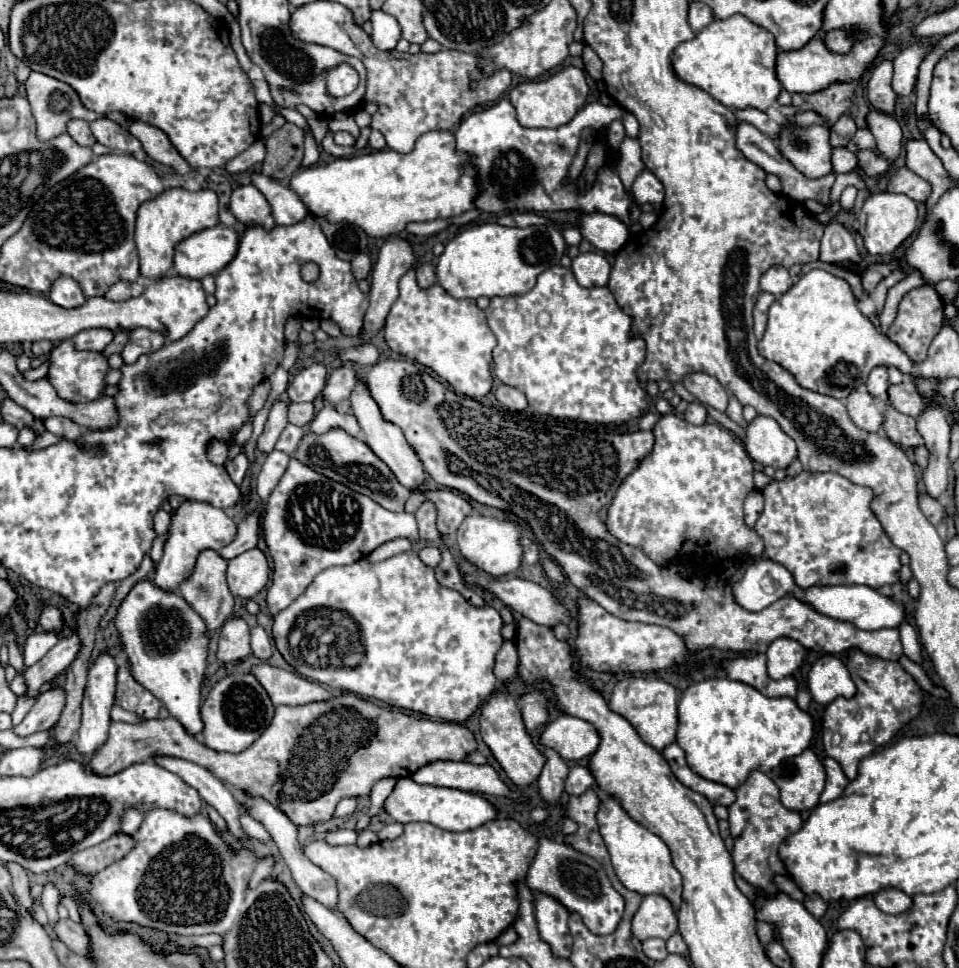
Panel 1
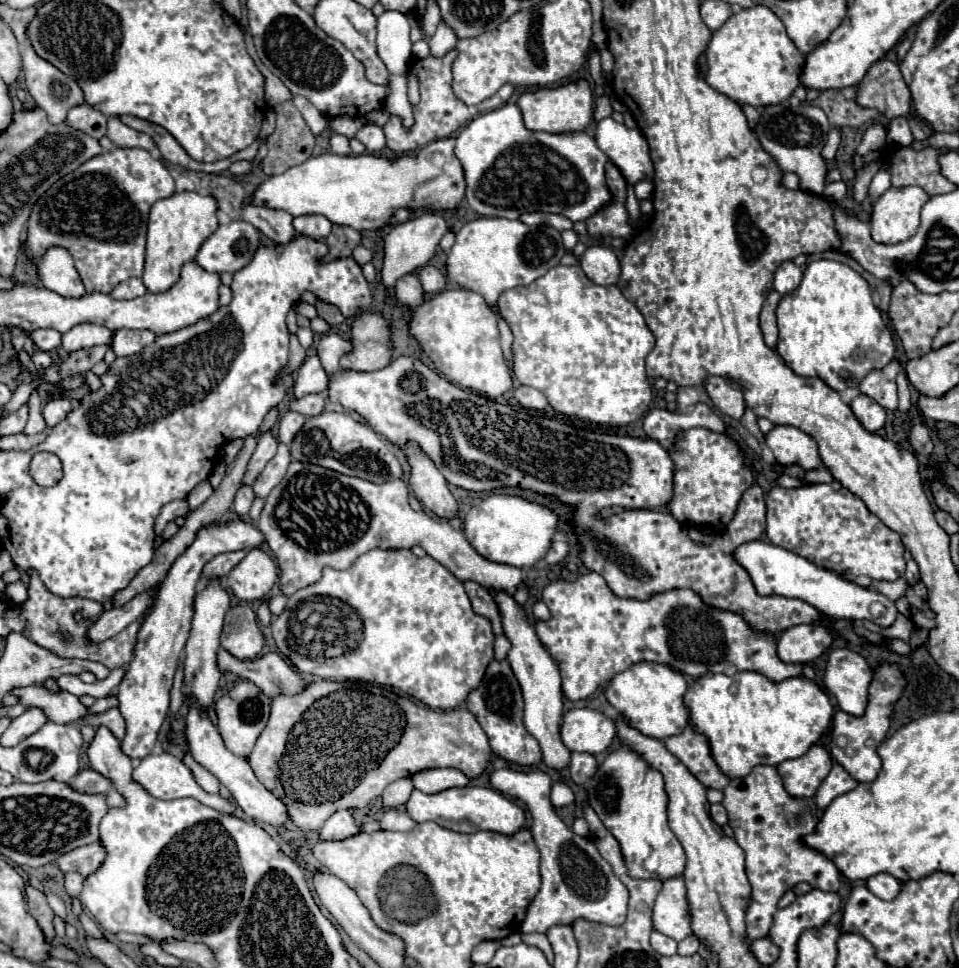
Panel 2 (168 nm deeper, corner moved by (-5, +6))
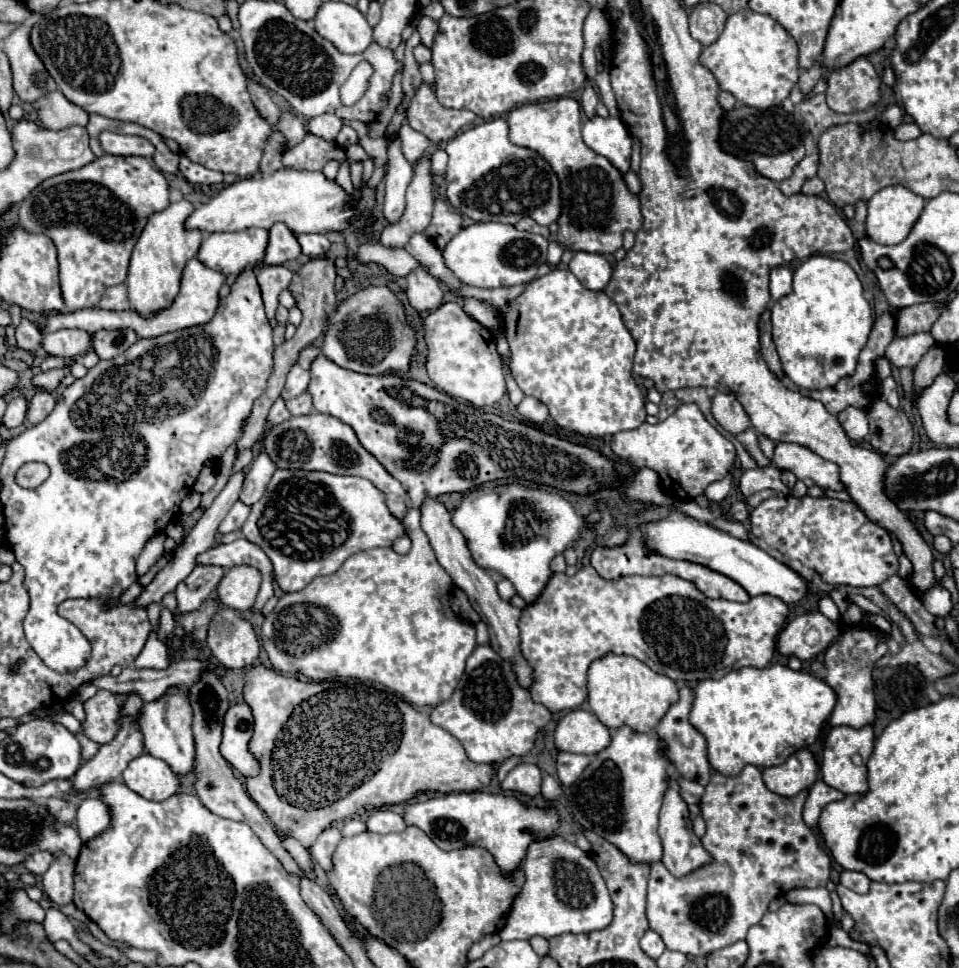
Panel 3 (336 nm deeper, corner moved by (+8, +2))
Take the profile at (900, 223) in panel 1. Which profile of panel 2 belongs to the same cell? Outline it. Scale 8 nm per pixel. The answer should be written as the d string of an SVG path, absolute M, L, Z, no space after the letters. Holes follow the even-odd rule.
M919 186L889 188L873 202L873 240L879 244L897 244L911 238L919 228L919 212L927 200L927 192Z

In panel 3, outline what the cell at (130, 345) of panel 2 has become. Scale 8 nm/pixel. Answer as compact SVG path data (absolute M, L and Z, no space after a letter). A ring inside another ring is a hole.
M126 328L126 330L98 330L92 334L94 352L100 358L116 358L116 356L124 354L136 340L138 340L138 336L130 328Z

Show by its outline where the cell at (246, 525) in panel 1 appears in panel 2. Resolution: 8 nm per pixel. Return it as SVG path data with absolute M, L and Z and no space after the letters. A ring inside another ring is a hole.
M235 550L235 552L227 552L227 554L215 556L211 562L205 564L203 576L205 576L205 578L223 578L225 574L229 574L229 572L233 570L233 566L235 566L247 552L249 552L249 550Z

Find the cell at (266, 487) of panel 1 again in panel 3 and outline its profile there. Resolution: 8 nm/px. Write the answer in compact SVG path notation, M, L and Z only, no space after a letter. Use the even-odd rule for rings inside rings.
M262 452L248 468L246 476L244 476L244 486L240 490L240 500L246 504L246 506L252 506L256 504L262 494L266 492L266 486L272 478L272 474L276 472L276 466L274 462L268 458L266 452Z

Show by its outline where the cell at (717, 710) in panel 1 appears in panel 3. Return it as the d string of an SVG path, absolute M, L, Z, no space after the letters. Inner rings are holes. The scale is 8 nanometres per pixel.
M770 664L766 668L740 668L728 672L720 680L702 680L694 688L696 700L690 712L690 724L706 736L710 766L722 774L738 774L746 764L778 766L794 750L802 750L816 742L818 734L836 706L836 692L814 674L790 670L784 664Z

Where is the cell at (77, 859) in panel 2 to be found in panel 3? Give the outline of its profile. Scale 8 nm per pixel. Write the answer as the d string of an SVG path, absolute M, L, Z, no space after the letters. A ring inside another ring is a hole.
M42 850L30 854L30 858L26 858L26 862L22 862L22 866L32 874L44 874L50 864L52 864L52 854L42 852Z

